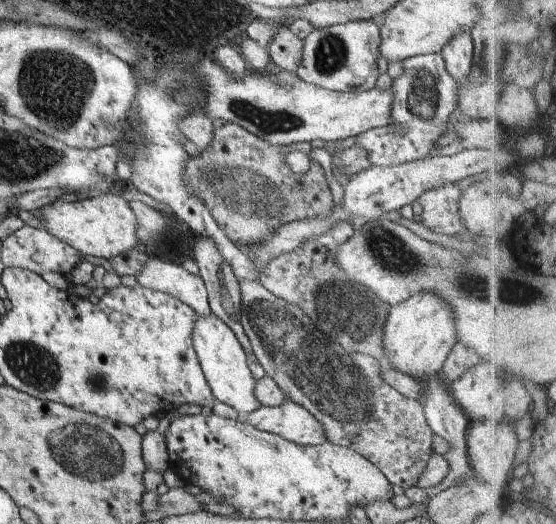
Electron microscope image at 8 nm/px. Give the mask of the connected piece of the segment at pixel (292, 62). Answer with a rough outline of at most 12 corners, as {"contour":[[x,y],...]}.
{"contour":[[287,24],[277,26],[269,45],[274,63],[294,75],[304,39]]}

